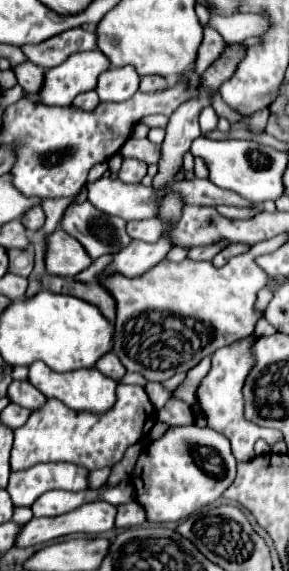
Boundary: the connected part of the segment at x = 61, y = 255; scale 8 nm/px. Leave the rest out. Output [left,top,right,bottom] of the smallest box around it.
[45,229,91,277]

